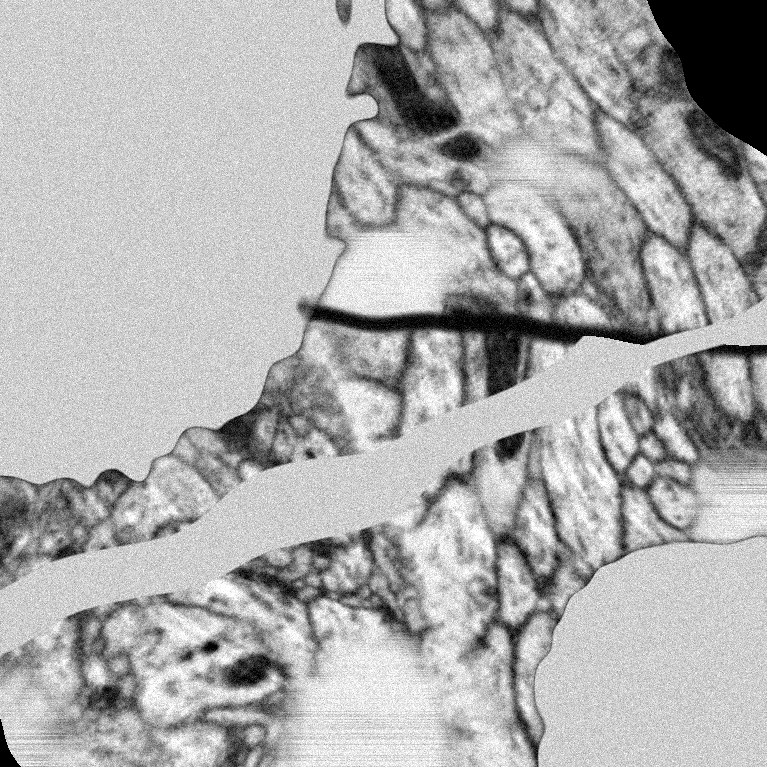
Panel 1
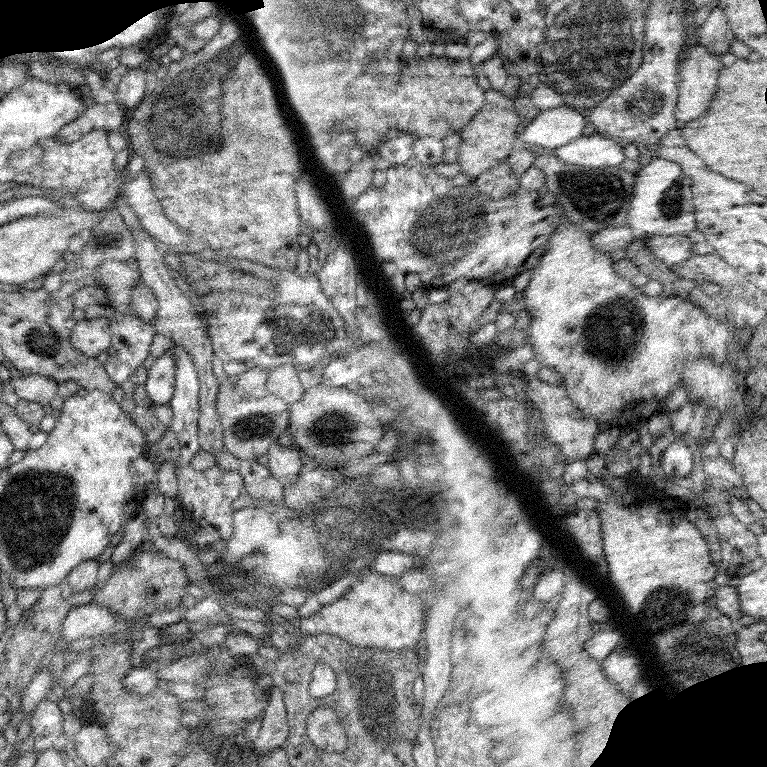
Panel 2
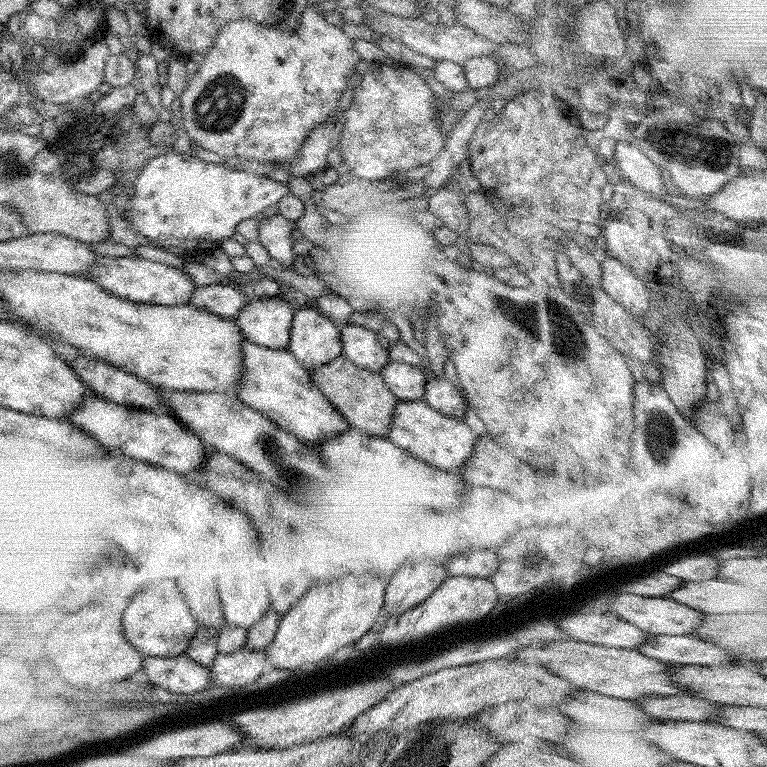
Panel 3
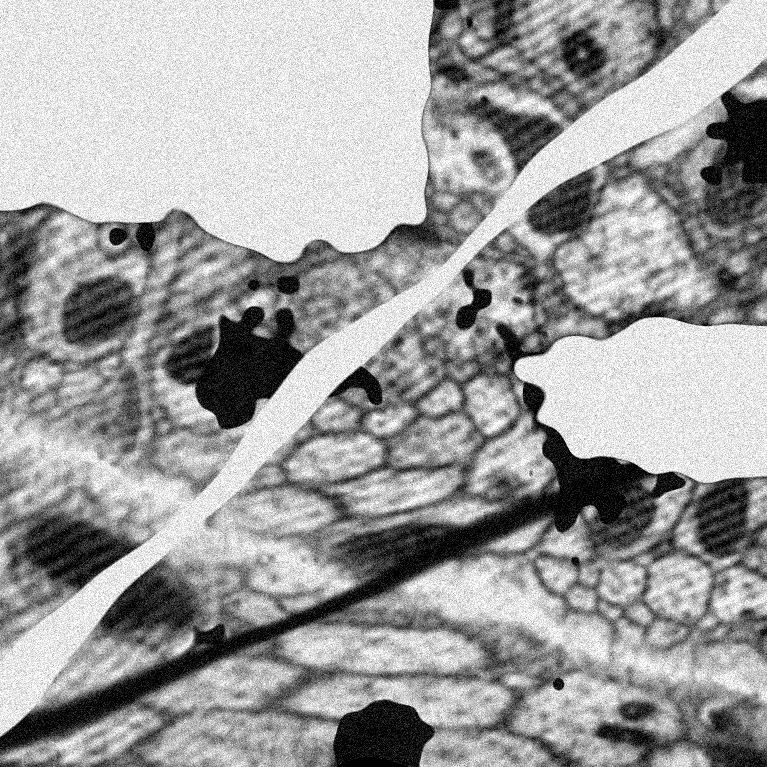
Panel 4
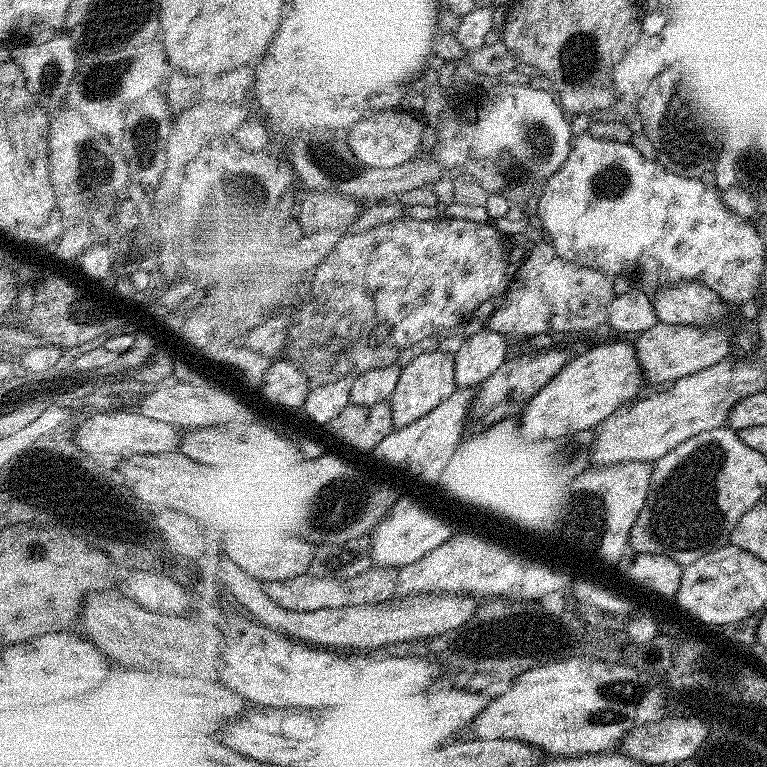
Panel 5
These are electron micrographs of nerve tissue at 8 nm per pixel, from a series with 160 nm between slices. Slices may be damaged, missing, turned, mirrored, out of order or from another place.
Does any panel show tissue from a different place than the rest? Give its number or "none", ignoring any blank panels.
2

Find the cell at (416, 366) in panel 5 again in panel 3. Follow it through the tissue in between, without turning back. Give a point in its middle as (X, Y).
(315, 339)

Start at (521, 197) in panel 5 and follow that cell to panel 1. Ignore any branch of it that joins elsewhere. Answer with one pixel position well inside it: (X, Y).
(260, 597)

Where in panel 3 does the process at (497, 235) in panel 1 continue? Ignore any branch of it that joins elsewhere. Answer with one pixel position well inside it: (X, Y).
(413, 586)

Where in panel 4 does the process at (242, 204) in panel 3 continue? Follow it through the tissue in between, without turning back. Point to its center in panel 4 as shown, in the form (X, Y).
(631, 260)

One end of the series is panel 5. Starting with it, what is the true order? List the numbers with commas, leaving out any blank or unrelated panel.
5, 4, 1, 3

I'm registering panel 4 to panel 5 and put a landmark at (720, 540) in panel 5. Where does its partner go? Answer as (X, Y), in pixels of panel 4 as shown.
(745, 554)

